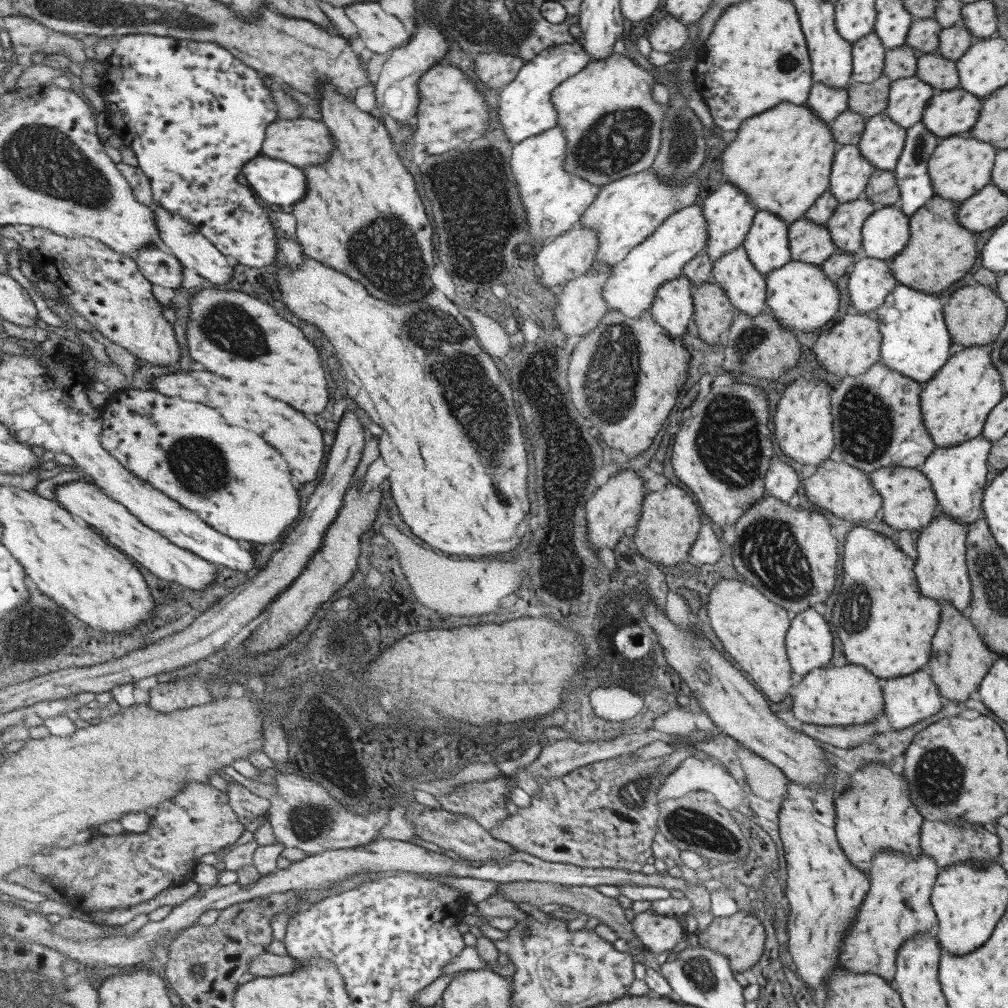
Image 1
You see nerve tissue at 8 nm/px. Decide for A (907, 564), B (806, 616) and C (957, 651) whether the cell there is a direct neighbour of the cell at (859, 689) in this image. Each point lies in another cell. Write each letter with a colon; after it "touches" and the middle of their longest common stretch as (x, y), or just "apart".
A: touches (863, 668)
B: touches (815, 667)
C: apart

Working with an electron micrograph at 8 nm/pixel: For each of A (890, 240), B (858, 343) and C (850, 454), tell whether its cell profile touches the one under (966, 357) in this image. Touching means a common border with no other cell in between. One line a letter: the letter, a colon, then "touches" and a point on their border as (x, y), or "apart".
A: apart
B: apart
C: touches (921, 418)

